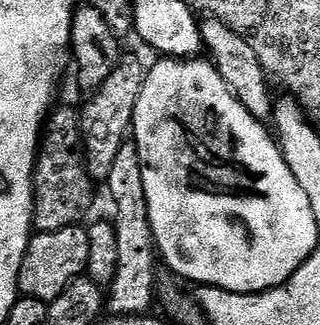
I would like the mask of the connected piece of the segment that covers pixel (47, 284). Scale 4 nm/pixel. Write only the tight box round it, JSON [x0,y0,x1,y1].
[19,225,89,304]

